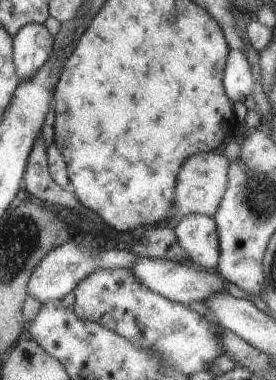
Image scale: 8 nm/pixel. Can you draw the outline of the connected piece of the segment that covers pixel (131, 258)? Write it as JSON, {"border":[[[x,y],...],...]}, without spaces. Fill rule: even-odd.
{"border":[[[78,236],[73,240],[68,240],[53,248],[32,271],[27,284],[27,294],[33,296],[43,305],[46,301],[60,301],[66,294],[70,294],[72,289],[86,276],[91,275],[98,269],[131,269],[138,260],[136,254],[131,250],[124,249],[104,249],[99,251],[92,248],[78,247]]]}

